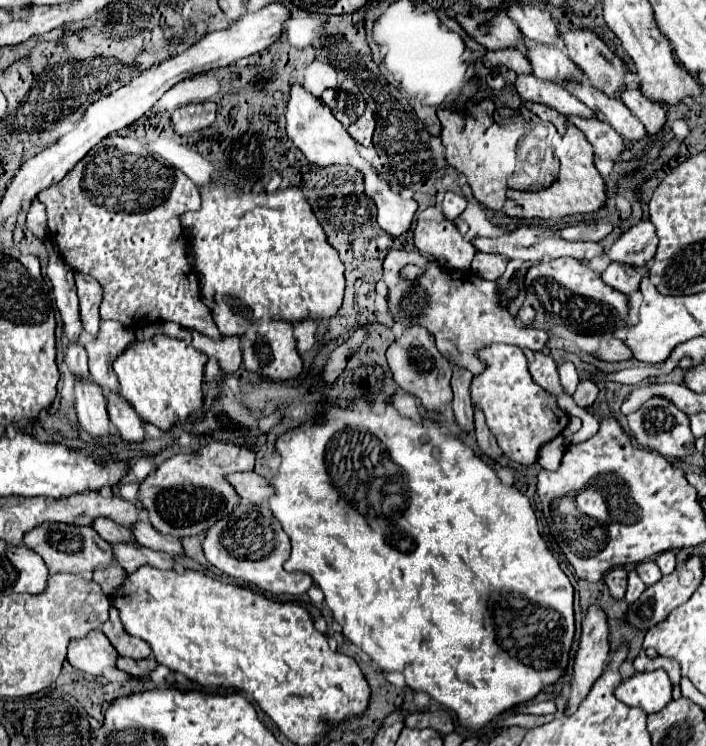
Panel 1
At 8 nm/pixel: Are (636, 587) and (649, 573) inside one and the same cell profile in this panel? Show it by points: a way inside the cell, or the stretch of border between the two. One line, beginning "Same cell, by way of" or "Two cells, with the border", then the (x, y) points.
Two cells, with the border (634, 567), (635, 570), (639, 573), (640, 579), (642, 579), (642, 581), (647, 586)

